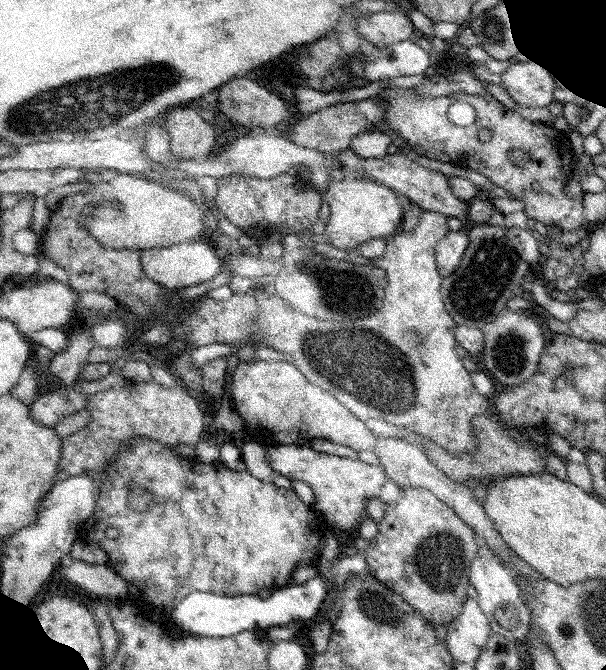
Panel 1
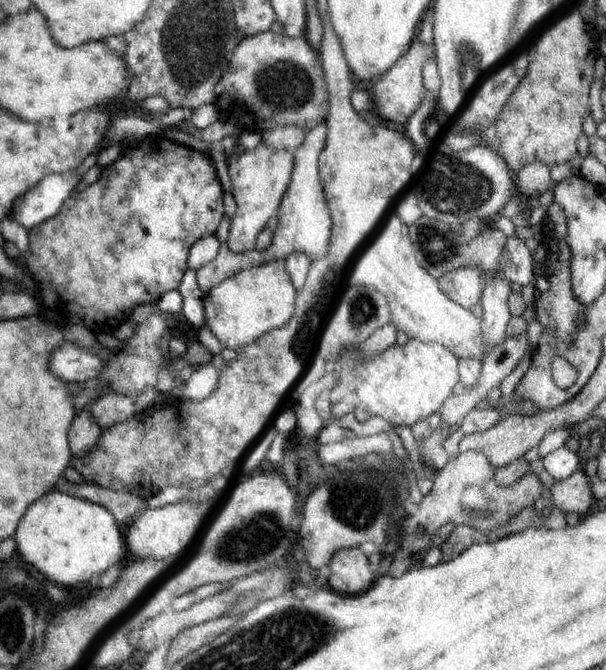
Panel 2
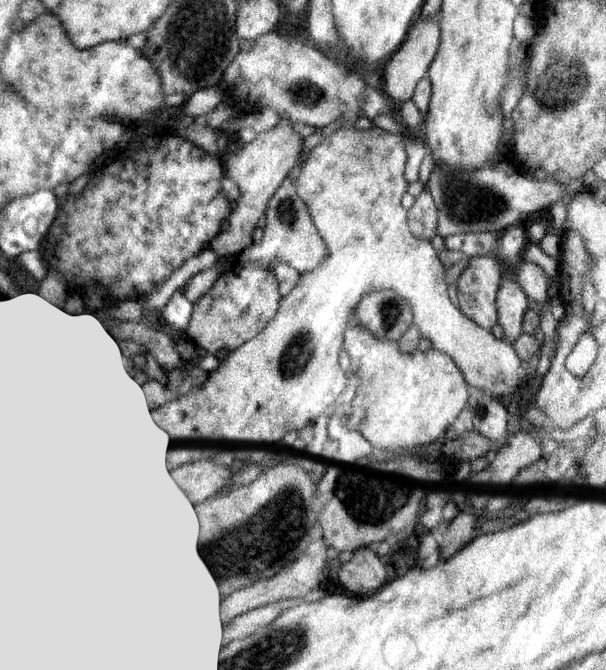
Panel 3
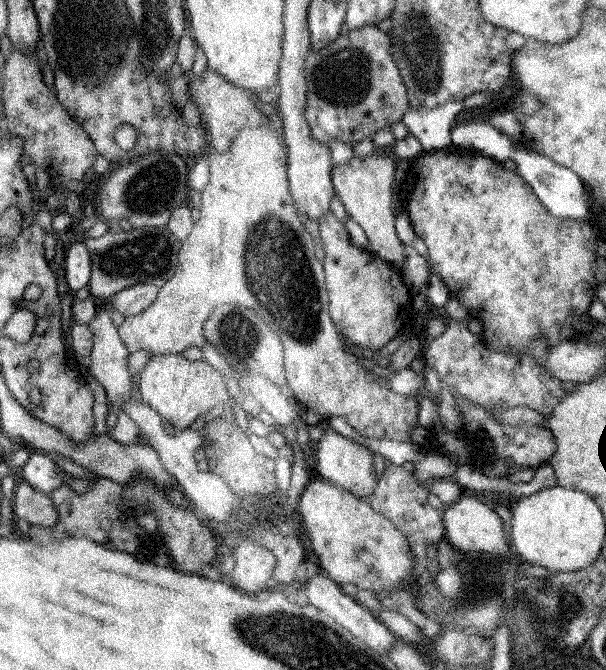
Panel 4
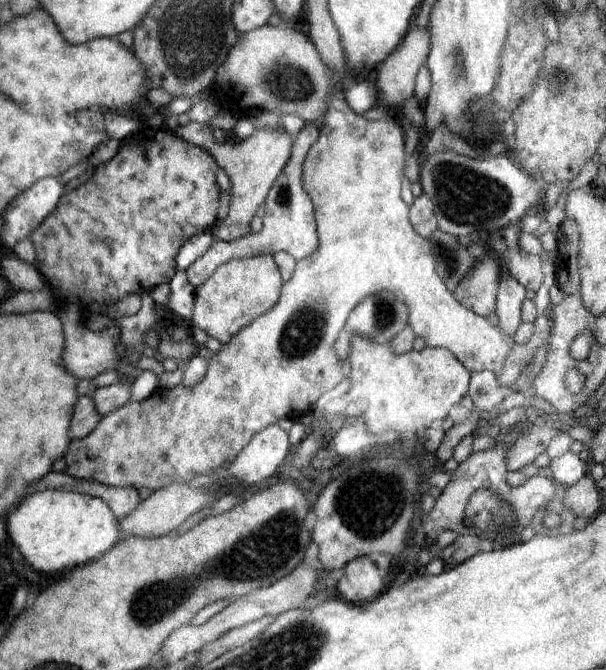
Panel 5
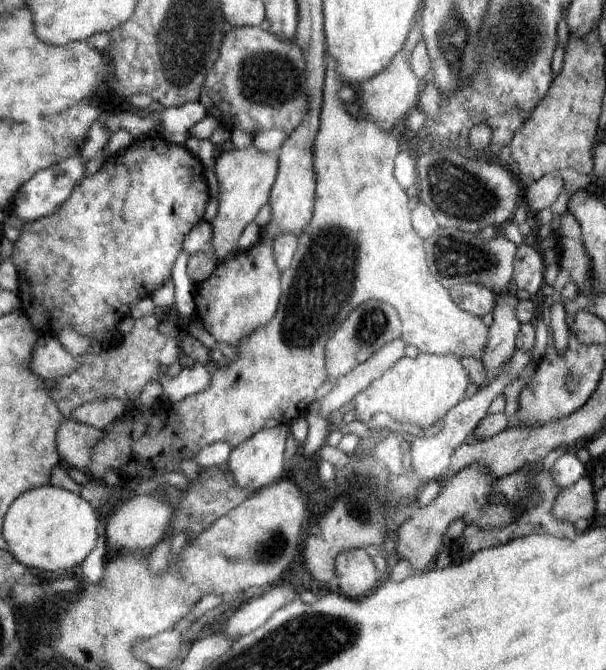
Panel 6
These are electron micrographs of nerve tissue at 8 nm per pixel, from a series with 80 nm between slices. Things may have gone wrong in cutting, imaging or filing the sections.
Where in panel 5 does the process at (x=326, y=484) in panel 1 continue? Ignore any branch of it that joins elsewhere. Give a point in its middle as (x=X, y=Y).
(x=252, y=167)

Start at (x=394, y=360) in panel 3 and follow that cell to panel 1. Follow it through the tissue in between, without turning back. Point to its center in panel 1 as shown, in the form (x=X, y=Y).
(x=360, y=211)

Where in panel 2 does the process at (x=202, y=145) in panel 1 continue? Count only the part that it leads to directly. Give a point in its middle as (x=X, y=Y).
(x=350, y=571)

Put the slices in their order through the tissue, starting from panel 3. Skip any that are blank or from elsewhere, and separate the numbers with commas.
3, 5, 2, 6, 4, 1

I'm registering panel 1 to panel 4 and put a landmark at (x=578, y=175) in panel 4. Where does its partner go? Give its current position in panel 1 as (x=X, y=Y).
(x=201, y=636)

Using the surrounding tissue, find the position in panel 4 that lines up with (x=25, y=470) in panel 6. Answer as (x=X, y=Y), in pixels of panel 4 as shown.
(x=580, y=470)

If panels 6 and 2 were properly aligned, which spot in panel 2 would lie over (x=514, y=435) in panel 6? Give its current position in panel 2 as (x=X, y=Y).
(x=505, y=428)

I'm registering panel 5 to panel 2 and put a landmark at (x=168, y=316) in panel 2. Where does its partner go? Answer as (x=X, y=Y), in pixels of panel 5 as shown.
(x=160, y=310)

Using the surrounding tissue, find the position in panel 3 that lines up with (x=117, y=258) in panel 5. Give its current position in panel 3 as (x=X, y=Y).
(x=116, y=268)

